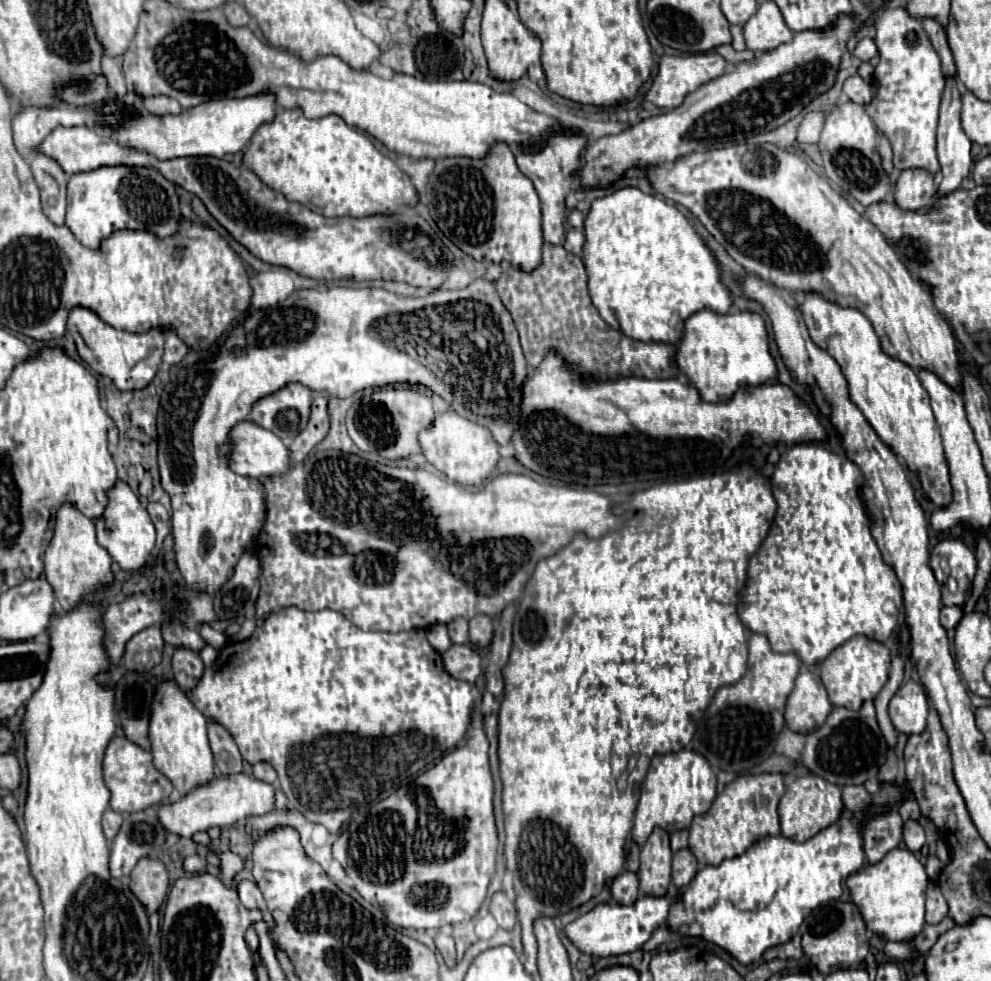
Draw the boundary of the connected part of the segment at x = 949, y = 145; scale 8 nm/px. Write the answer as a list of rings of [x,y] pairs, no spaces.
[[[947,79],[945,85],[945,95],[941,101],[941,111],[939,111],[939,129],[937,129],[937,155],[939,155],[939,163],[941,163],[941,181],[937,185],[937,193],[935,197],[945,197],[953,191],[957,191],[963,183],[963,179],[969,175],[971,169],[971,141],[965,135],[963,127],[961,127],[961,95],[959,95],[959,87],[955,79]]]

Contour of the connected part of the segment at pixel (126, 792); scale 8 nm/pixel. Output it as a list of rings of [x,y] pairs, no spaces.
[[[113,737],[109,741],[103,757],[103,779],[111,791],[111,809],[119,813],[133,813],[153,807],[161,801],[167,801],[173,793],[173,783],[155,769],[151,753],[131,743],[127,737]]]

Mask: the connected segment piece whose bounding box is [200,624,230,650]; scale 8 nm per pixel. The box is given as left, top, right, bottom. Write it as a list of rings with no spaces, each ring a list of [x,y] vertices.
[[[209,624],[202,625],[200,635],[208,645],[217,650],[220,650],[230,640],[225,632],[216,631]]]

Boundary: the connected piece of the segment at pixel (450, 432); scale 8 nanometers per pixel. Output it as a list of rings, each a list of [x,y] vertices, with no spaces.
[[[443,413],[439,415],[429,431],[423,431],[419,435],[419,443],[423,447],[423,455],[429,463],[433,463],[439,471],[443,471],[449,479],[461,483],[461,485],[481,485],[489,475],[497,469],[497,463],[501,459],[499,445],[489,433],[489,429],[457,415],[457,413]]]

